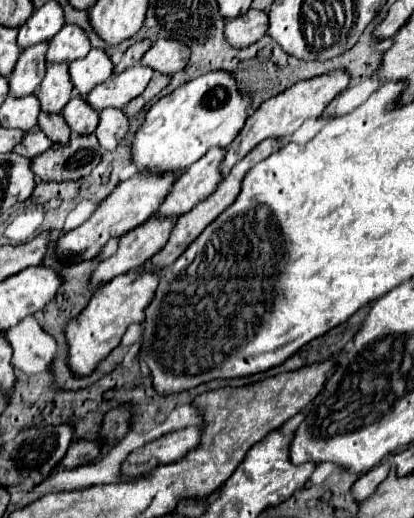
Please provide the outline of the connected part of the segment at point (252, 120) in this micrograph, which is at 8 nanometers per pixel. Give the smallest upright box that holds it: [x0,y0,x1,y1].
[220,71,350,175]

